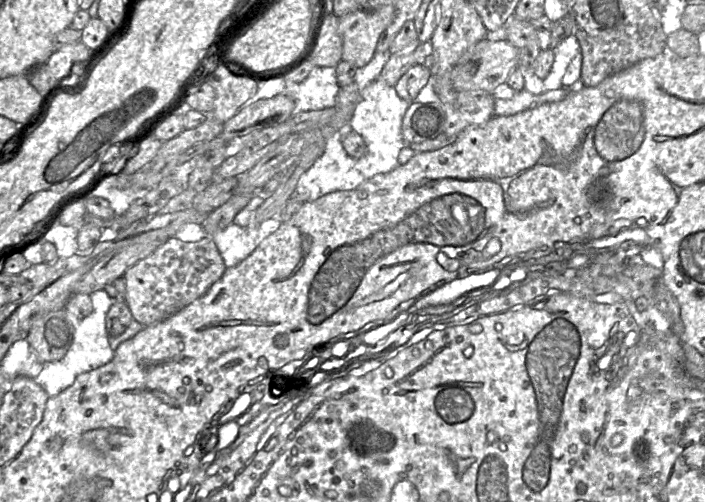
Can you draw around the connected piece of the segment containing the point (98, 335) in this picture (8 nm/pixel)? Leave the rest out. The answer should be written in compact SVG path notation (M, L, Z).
M105 289L94 291L90 297L93 304L92 313L83 319L72 318L74 335L72 344L65 356L59 361L44 363L42 371L34 378L49 397L57 396L71 386L78 375L105 365L114 356L115 350L109 344L106 328L106 314L114 300Z

